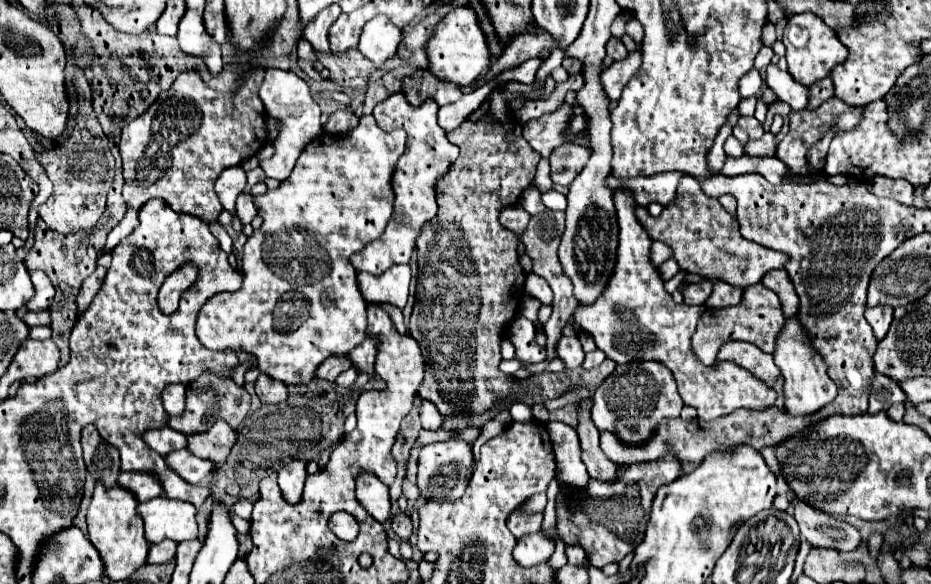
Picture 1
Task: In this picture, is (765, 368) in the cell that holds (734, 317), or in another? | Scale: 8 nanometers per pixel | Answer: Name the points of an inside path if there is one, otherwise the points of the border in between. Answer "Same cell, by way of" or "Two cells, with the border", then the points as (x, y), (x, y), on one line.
Two cells, with the border (716, 363), (722, 346), (731, 341), (744, 341), (755, 344), (762, 352), (773, 354)

